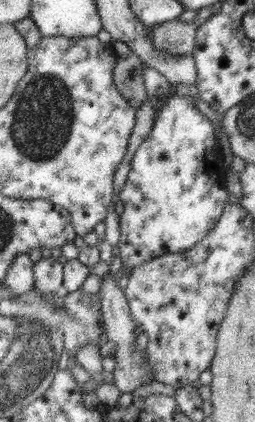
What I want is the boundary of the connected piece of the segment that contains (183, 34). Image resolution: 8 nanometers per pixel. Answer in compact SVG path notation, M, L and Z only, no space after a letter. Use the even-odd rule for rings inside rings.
M177 19L156 24L150 36L154 46L163 53L181 56L193 53L196 31L195 23Z

